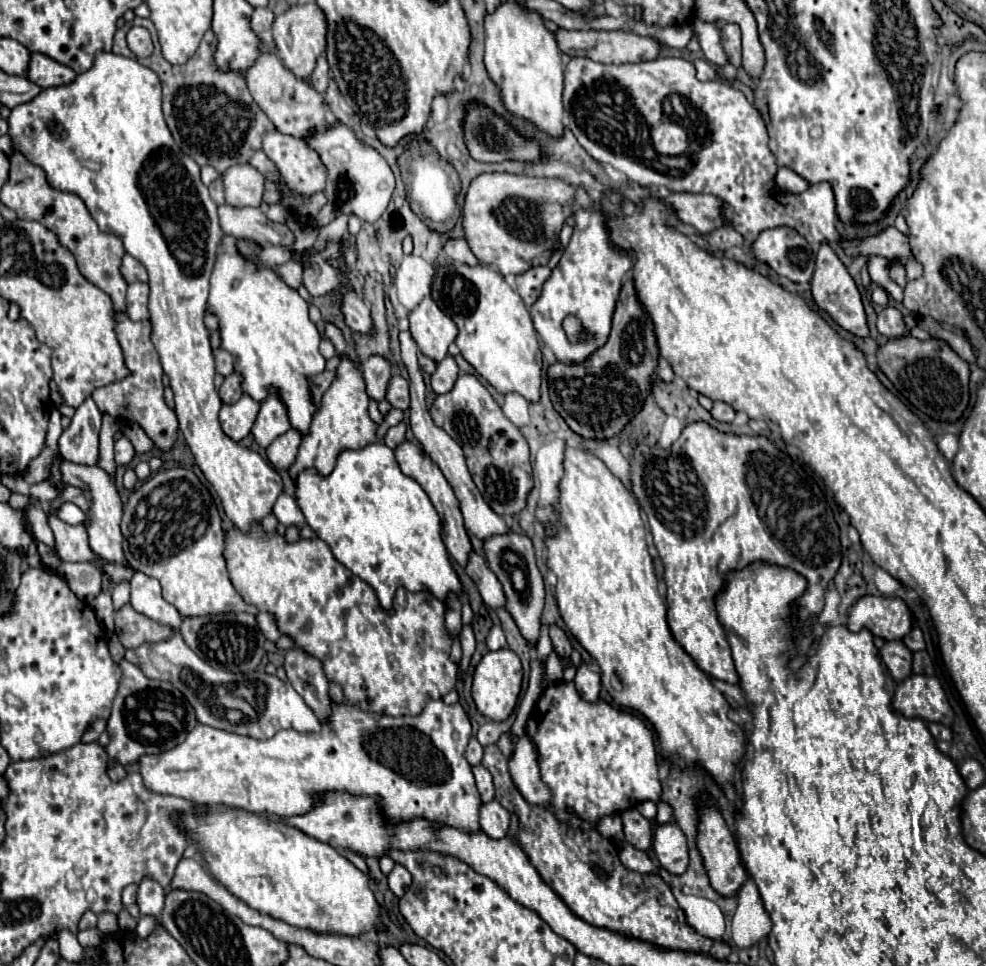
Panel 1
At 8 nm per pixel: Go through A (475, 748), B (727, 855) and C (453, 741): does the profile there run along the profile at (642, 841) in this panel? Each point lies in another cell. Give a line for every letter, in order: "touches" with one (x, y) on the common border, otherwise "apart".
A: apart
B: apart
C: apart

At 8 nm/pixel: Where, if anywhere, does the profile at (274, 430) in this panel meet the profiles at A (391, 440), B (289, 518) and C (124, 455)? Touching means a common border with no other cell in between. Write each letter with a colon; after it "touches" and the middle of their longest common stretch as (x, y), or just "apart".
A: apart
B: apart
C: apart

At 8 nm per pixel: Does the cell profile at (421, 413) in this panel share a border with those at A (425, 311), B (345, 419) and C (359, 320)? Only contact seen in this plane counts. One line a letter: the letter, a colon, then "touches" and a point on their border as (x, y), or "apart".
A: touches (414, 340)
B: apart
C: apart

